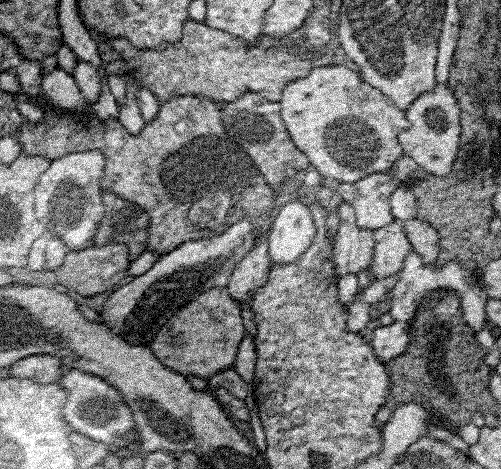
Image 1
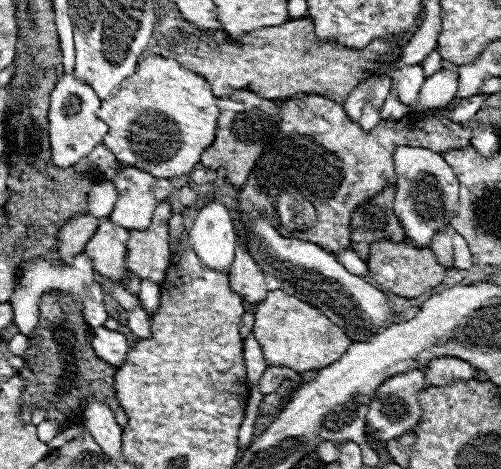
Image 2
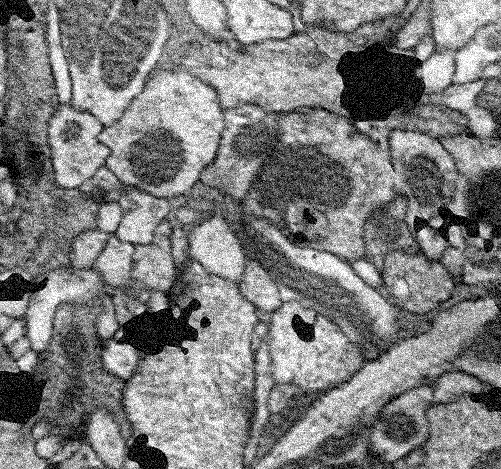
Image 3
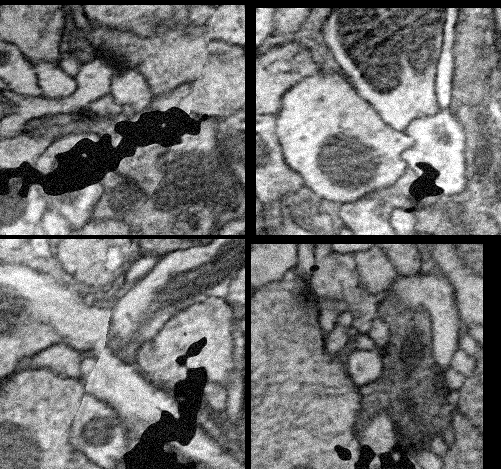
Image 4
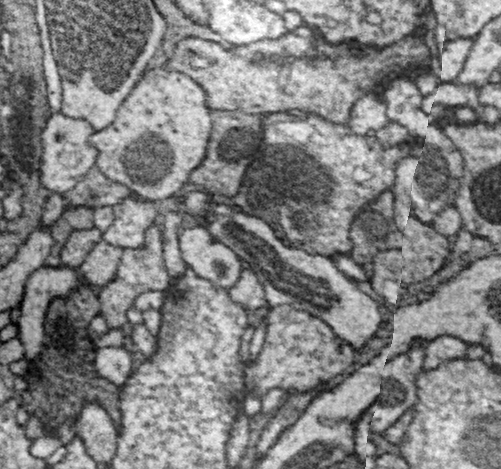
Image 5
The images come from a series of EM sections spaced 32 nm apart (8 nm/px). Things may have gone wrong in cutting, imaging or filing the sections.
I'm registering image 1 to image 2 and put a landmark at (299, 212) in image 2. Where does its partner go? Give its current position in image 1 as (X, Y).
(206, 210)

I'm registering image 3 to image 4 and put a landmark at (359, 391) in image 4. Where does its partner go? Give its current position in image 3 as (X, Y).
(126, 387)

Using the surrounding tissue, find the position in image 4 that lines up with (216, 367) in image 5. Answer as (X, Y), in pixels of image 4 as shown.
(263, 364)

